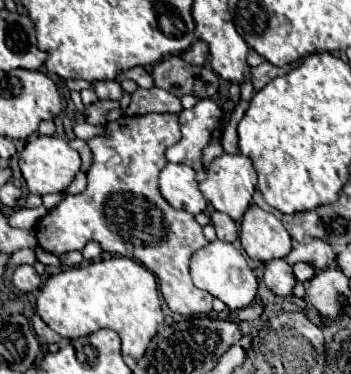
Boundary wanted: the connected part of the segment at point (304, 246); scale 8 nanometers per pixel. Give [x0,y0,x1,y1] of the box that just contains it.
[285,238,335,270]

